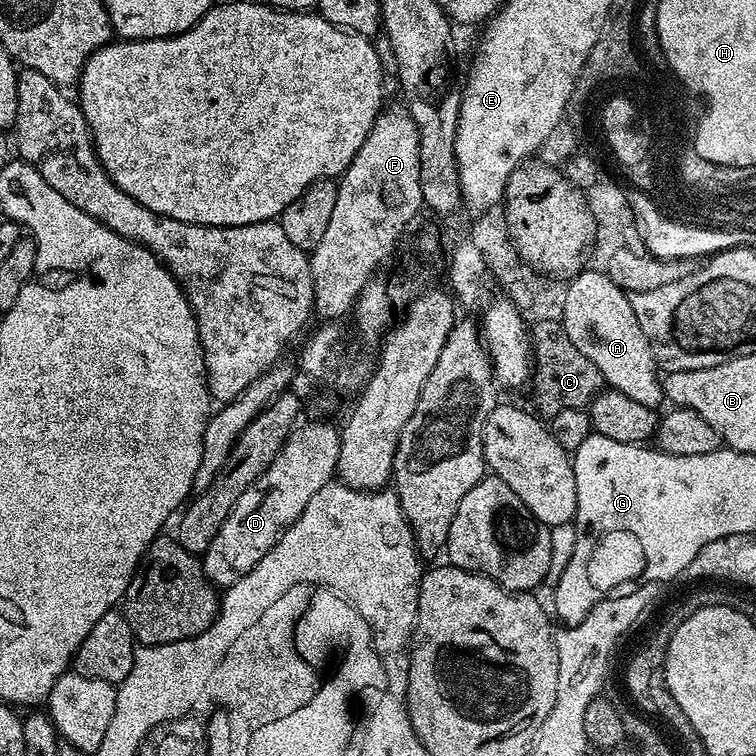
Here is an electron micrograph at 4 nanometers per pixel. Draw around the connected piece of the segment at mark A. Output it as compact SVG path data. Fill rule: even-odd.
M585 270L567 281L562 323L566 334L570 334L570 342L598 366L609 389L634 398L634 402L642 402L642 406L659 409L665 403L662 376L656 355L646 334L642 334L642 326L638 326L638 318L634 318L634 306L630 306L628 298L629 293L614 283L607 271Z

